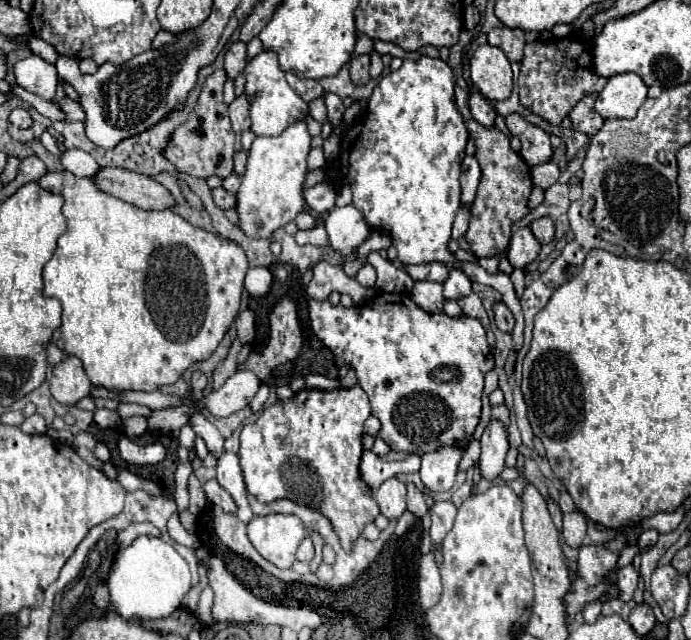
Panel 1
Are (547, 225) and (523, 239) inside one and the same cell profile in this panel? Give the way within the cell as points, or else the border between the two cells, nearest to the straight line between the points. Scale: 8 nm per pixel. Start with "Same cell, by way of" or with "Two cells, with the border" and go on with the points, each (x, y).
Two cells, with the border (530, 226), (531, 231), (535, 236), (535, 239), (537, 239), (537, 241), (542, 246)

